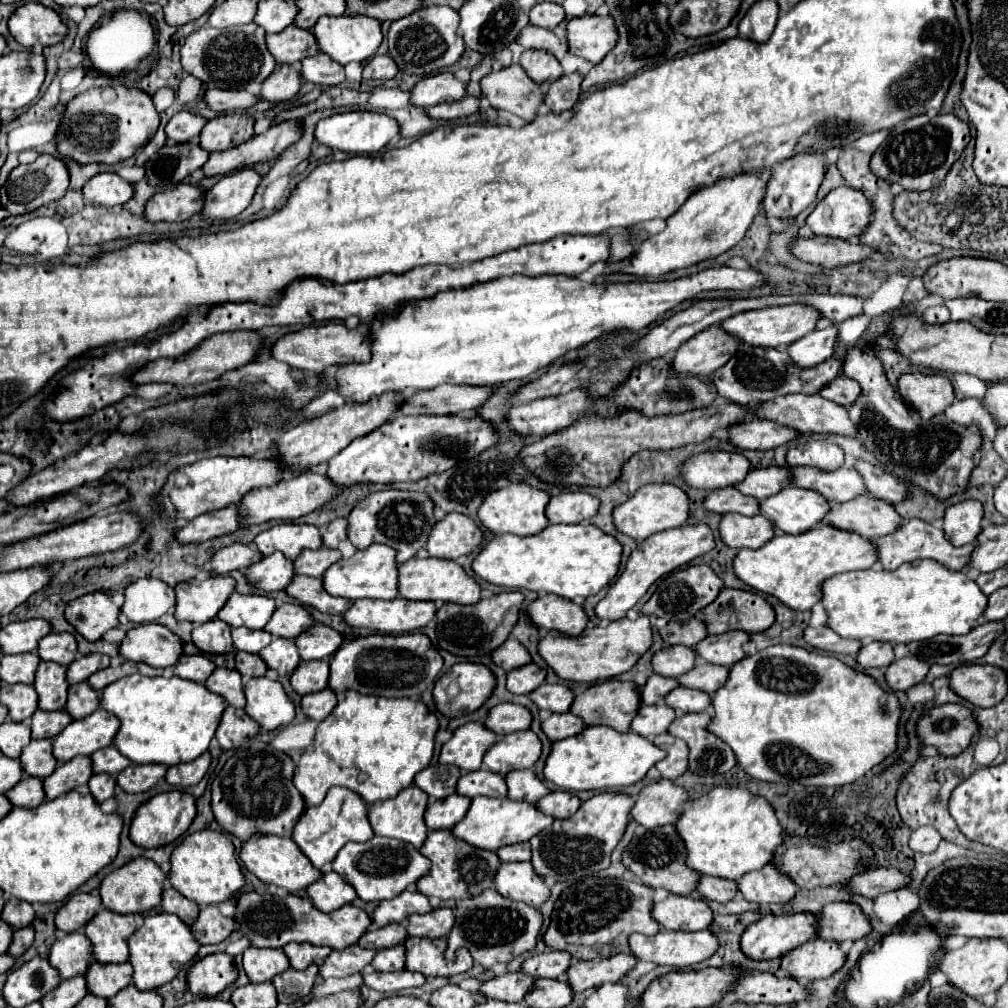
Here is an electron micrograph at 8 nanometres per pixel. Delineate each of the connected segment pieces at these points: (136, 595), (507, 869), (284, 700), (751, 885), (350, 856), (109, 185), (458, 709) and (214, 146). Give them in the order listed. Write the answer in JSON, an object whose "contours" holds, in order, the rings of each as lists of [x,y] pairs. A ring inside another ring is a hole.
{"contours":[[[[142,578],[124,588],[124,604],[120,614],[124,614],[130,622],[144,624],[154,622],[176,604],[174,592],[168,584],[156,578]]],[[[530,862],[500,864],[496,870],[494,888],[504,898],[510,896],[510,900],[526,902],[526,904],[532,904],[534,908],[540,908],[550,896],[550,890],[544,884],[544,880],[536,876],[536,872],[532,872]]],[[[260,676],[260,678],[248,678],[244,682],[244,696],[246,696],[246,706],[244,712],[256,720],[260,724],[262,730],[276,730],[280,726],[286,726],[294,720],[294,704],[290,702],[290,698],[286,696],[284,688],[280,686],[278,680],[270,680],[268,676]]],[[[766,864],[762,870],[744,874],[736,884],[738,884],[738,892],[742,894],[742,898],[758,906],[786,904],[794,898],[798,890],[788,880],[788,876],[780,876],[780,872],[776,872],[774,864]]],[[[374,836],[364,844],[346,844],[340,848],[332,862],[332,870],[338,872],[358,894],[364,902],[382,902],[398,896],[406,890],[408,884],[414,884],[418,878],[428,874],[430,860],[424,858],[412,844],[406,844],[402,840],[382,838]]],[[[114,172],[96,174],[82,188],[84,204],[96,204],[96,206],[102,206],[102,208],[122,206],[132,198],[132,194],[134,194],[132,184],[122,180]]],[[[458,662],[450,668],[450,672],[436,680],[432,696],[440,714],[446,718],[456,718],[478,710],[492,694],[496,686],[496,678],[484,664],[474,662]],[[450,678],[456,678],[460,692],[454,698],[446,696],[446,686]]],[[[220,114],[206,122],[200,132],[200,146],[206,152],[220,152],[234,148],[254,134],[254,120],[246,114]]]]}

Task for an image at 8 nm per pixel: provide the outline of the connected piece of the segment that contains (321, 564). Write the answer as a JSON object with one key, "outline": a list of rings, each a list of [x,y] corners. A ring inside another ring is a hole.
{"outline":[[[320,548],[320,550],[304,550],[296,560],[294,560],[294,572],[320,578],[336,560],[340,558],[338,550],[330,548]]]}

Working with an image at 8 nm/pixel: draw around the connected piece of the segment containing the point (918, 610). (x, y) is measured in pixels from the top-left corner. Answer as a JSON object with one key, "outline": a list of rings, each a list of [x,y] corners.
{"outline":[[[914,560],[908,562],[892,572],[888,570],[856,570],[846,574],[836,574],[820,584],[822,598],[820,604],[824,606],[828,620],[826,626],[832,628],[842,638],[854,640],[880,640],[890,644],[908,644],[914,640],[928,640],[936,634],[964,634],[972,630],[982,612],[988,598],[976,588],[976,582],[970,580],[964,572],[950,572],[948,568],[940,568],[934,560]]]}

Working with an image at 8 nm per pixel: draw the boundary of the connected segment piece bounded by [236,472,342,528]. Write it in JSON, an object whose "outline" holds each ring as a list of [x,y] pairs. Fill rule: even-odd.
{"outline":[[[302,472],[298,476],[280,480],[278,484],[272,484],[266,488],[256,488],[256,490],[248,492],[236,504],[236,510],[240,516],[240,528],[252,526],[252,524],[262,524],[268,520],[296,520],[308,512],[314,512],[322,504],[326,504],[330,500],[330,496],[334,496],[340,490],[342,488],[332,488],[332,484],[328,484],[328,480],[324,480],[324,474],[314,474],[314,472]]]}

